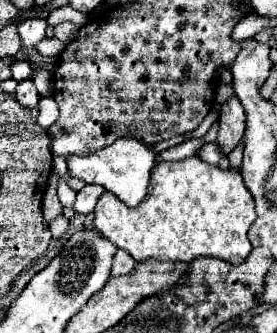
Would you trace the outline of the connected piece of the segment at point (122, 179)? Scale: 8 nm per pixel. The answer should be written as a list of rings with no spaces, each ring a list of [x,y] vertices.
[[[117,138],[113,144],[91,152],[89,156],[69,156],[67,170],[71,176],[85,180],[87,184],[99,184],[107,192],[115,194],[121,202],[135,208],[147,194],[149,172],[155,166],[155,150],[135,138]]]

